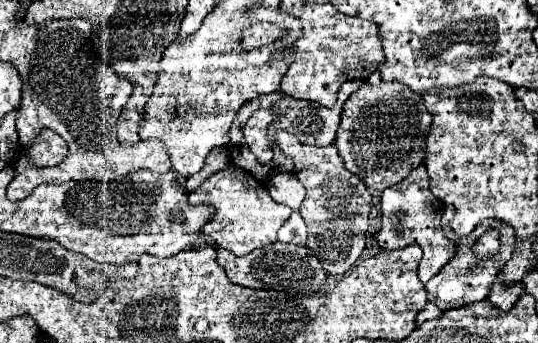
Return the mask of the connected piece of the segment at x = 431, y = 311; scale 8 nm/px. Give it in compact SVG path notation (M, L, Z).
M427 303L425 309L417 315L417 327L421 327L421 323L425 323L429 319L437 319L437 317L441 317L441 309L437 309L435 303Z

